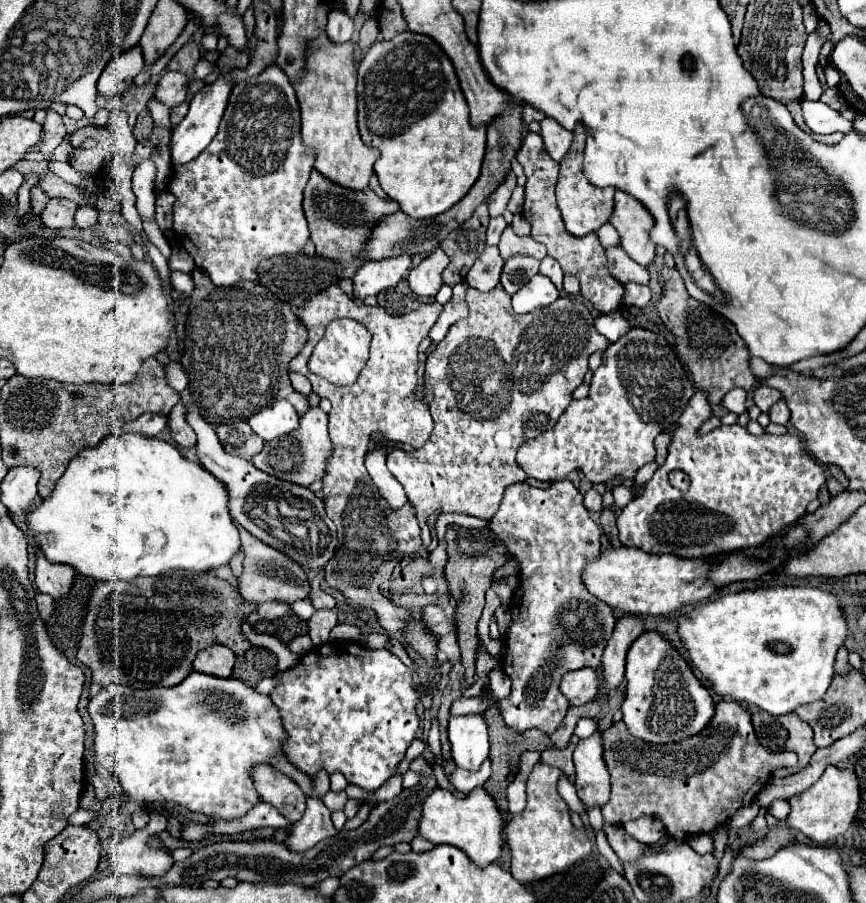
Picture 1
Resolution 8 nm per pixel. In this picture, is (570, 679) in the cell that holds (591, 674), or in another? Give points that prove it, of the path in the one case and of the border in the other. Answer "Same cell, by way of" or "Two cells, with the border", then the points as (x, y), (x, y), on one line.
Same cell, by way of (580, 675)

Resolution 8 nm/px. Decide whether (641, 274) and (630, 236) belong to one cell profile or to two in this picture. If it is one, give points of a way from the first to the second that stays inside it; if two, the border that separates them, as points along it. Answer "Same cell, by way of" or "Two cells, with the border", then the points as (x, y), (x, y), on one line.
Two cells, with the border (620, 244), (631, 259), (647, 268)

